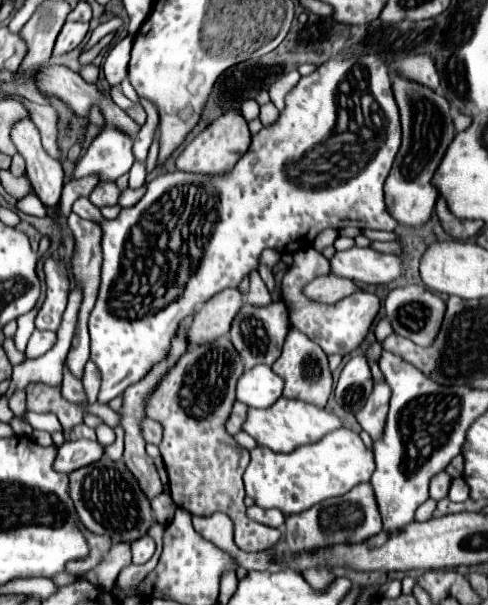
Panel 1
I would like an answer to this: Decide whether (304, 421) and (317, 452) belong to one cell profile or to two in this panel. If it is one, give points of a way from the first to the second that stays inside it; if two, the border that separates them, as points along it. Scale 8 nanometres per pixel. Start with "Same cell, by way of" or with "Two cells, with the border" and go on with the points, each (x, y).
Two cells, with the border (259, 446), (267, 447), (276, 453), (288, 454), (297, 450), (298, 447), (317, 443), (327, 434), (347, 425)

